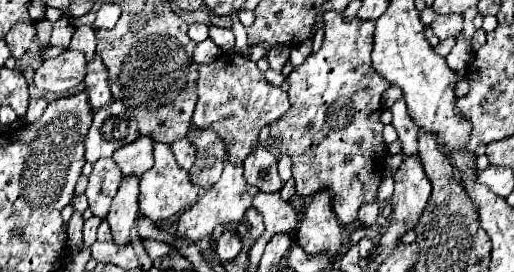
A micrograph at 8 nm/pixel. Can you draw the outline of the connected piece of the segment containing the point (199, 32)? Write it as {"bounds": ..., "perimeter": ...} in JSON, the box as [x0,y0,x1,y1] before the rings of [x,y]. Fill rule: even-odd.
{"bounds":[188,23,208,43],"perimeter":[[[194,23],[194,25],[188,27],[188,37],[194,43],[202,43],[208,37],[208,27],[206,25],[200,25],[200,23]]]}

